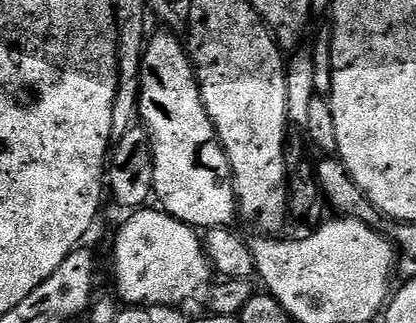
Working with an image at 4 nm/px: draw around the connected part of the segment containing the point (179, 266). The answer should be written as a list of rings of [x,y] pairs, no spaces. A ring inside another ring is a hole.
[[[144,206],[134,211],[127,222],[118,225],[116,232],[119,233],[111,252],[115,263],[113,288],[124,305],[179,304],[197,295],[202,288],[212,287],[213,269],[200,233],[167,212]]]

